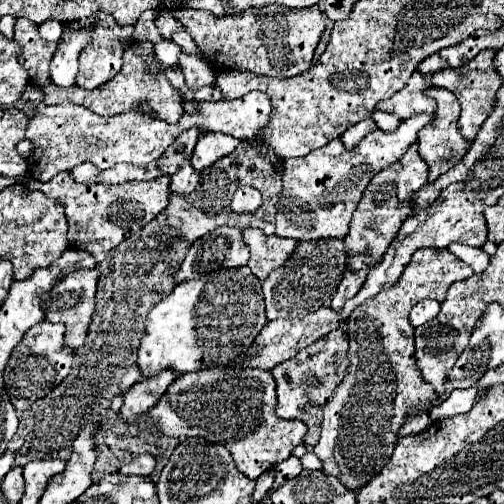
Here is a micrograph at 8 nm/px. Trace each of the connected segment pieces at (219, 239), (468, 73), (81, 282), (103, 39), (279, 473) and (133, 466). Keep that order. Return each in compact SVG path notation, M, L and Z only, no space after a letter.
M218 227L212 233L196 239L180 269L174 275L174 285L202 277L216 269L242 267L248 263L248 247L242 241L238 227Z
M484 49L484 53L478 53L472 61L466 61L460 67L444 67L430 77L430 83L434 87L444 87L444 89L452 91L456 95L456 99L460 101L462 111L460 111L460 119L458 119L458 129L468 141L472 141L476 137L476 133L478 133L480 125L484 123L484 119L488 117L488 113L492 109L492 103L496 99L496 93L502 85L502 79L492 65L494 55L496 55L496 51Z
M78 269L68 273L56 287L48 291L48 297L42 297L42 309L44 309L44 321L52 323L64 323L66 325L66 343L72 349L78 349L84 345L90 315L94 311L94 295L96 295L96 283L98 283L98 269Z
M98 11L96 15L90 15L86 19L70 21L70 25L88 25L92 29L92 41L82 49L80 53L80 71L76 75L76 85L82 89L98 89L108 79L112 79L122 69L122 55L132 45L132 25L118 25L108 13Z
M288 457L288 461L282 461L280 465L276 465L276 479L274 479L274 485L268 491L268 495L274 493L274 489L278 489L280 485L284 485L284 481L298 477L300 471L302 471L302 467L300 467L300 461L296 457Z
M140 455L140 457L136 457L130 465L126 465L126 467L122 467L120 469L120 473L122 475L152 475L152 471L154 471L154 457L152 455Z

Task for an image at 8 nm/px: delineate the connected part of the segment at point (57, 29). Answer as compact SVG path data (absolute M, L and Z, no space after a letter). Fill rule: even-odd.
M50 19L50 21L42 23L42 25L38 27L38 31L40 31L42 39L46 39L46 41L58 41L58 39L60 39L60 33L62 33L62 23Z

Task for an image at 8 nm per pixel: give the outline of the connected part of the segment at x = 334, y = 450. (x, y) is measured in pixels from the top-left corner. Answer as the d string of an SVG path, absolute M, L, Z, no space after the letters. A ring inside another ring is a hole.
M424 247L424 249L418 249L412 255L412 261L408 263L408 267L404 269L400 281L392 289L388 289L384 293L378 293L376 297L368 299L366 303L362 303L360 307L354 309L354 313L348 319L348 337L350 337L348 361L350 363L348 363L344 381L336 389L336 395L324 407L322 435L320 435L318 445L314 447L314 453L322 461L322 471L326 475L338 477L352 491L360 491L390 461L394 445L398 441L400 427L404 425L406 417L414 415L416 411L428 413L432 407L438 407L442 403L442 399L432 389L432 385L428 385L420 377L420 369L416 369L414 327L408 321L408 313L422 299L444 301L448 287L454 281L468 279L472 273L474 273L472 267L468 263L462 263L448 249Z

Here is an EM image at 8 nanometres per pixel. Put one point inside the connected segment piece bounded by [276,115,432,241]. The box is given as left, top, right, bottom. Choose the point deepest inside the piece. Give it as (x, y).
(321, 191)

